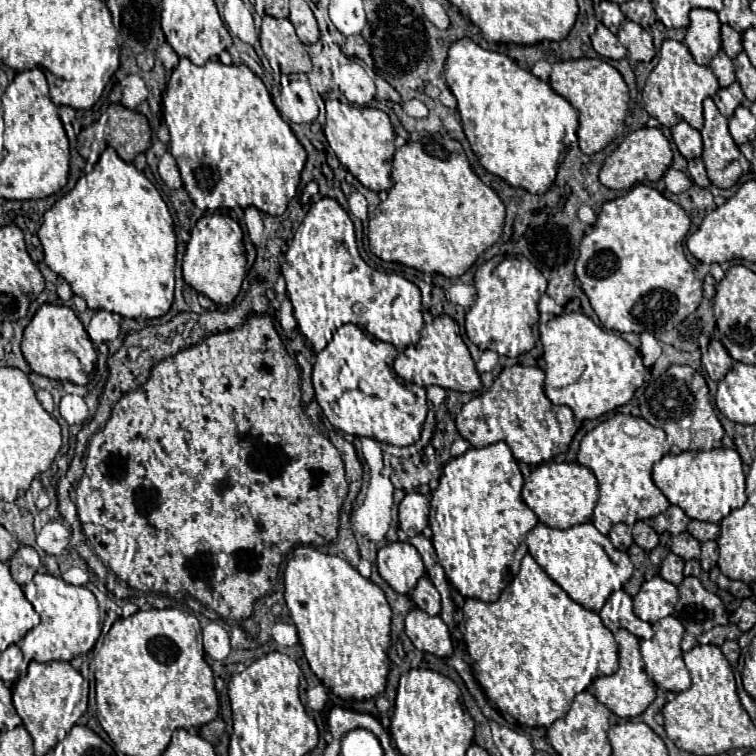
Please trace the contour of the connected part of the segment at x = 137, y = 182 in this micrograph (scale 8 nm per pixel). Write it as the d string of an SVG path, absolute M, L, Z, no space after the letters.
M108 147L94 169L78 179L76 187L54 203L38 231L44 247L44 263L70 283L74 295L82 297L90 309L106 309L122 317L162 317L174 301L174 257L176 233L170 211L158 189L132 165Z

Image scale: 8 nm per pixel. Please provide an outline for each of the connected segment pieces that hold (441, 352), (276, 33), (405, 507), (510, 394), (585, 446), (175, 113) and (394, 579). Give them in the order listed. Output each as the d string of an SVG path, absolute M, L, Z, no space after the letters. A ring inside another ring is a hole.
M448 315L436 317L430 325L424 325L420 341L396 357L394 371L402 381L416 383L424 389L430 385L440 385L444 389L452 389L460 393L474 393L482 389L480 375L474 367L470 351L458 333L456 321L450 319Z
M270 15L262 17L260 45L268 61L278 61L282 73L308 73L312 61L306 45L296 37L296 31L288 19L276 19Z
M408 493L398 509L400 509L400 529L408 537L414 537L426 529L430 515L430 501L424 495Z
M524 365L506 367L496 377L496 381L492 383L492 387L486 393L470 399L462 407L462 411L456 415L458 433L476 449L498 443L498 441L504 441L512 449L514 459L522 461L522 463L528 463L528 465L538 465L538 463L550 461L558 453L564 453L578 429L574 425L574 415L572 415L570 407L550 403L550 399L544 393L544 379L546 379L546 375L540 367L524 367Z
M622 413L606 419L582 439L578 463L588 467L600 485L600 497L592 515L592 523L602 535L608 535L616 523L634 525L636 521L652 519L670 507L664 493L652 481L652 467L664 457L664 441L666 433L662 429L652 427L642 417L634 419ZM628 421L636 421L634 433L626 429Z
M180 59L180 63L176 65L176 69L172 71L170 79L168 79L168 87L166 87L166 93L162 97L162 115L164 115L164 121L168 125L168 131L170 131L170 153L172 157L176 159L178 163L178 169L180 169L180 175L182 175L182 183L184 183L184 189L188 191L190 199L194 201L194 205L202 211L210 209L246 209L246 207L256 207L258 211L262 213L268 213L268 215L282 215L290 203L290 199L296 195L296 189L298 189L298 183L300 183L300 171L306 163L306 151L304 147L298 143L296 135L292 133L292 129L288 127L288 123L280 117L278 109L274 107L272 103L272 97L268 93L268 89L264 87L264 83L246 67L246 65L222 65L220 61L208 61L202 67L190 63L190 59Z
M396 541L378 549L378 573L396 593L410 595L426 571L416 547Z

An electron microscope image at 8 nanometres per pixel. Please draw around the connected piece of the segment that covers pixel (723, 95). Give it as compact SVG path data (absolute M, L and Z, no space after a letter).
M734 81L732 85L728 85L728 87L722 87L718 93L716 93L716 107L720 109L720 113L724 115L724 117L732 117L732 113L734 113L734 109L738 107L738 105L744 105L746 103L746 97L744 97L744 93L742 93L742 89L740 89L740 83L738 81Z

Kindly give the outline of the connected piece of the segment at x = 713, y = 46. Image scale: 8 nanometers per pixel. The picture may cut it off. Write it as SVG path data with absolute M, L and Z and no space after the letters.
M692 9L690 25L686 29L684 43L690 49L698 65L708 67L712 57L720 51L720 21L716 11L710 9Z

